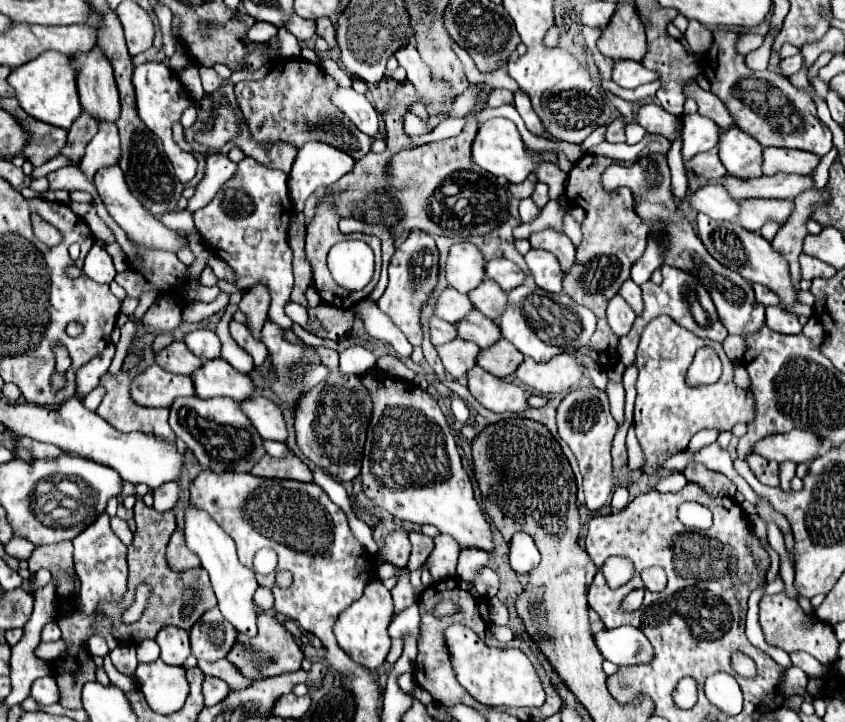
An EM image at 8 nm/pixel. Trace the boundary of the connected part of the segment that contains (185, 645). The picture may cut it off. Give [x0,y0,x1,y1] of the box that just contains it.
[156,626,190,666]

